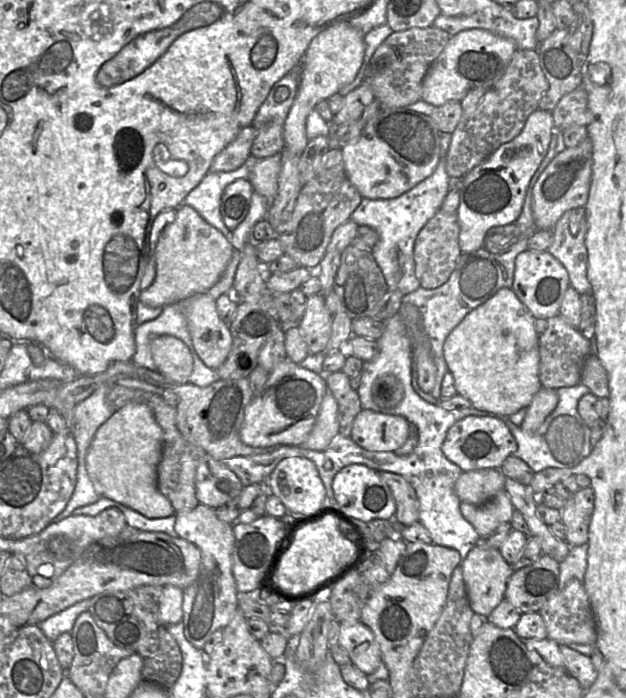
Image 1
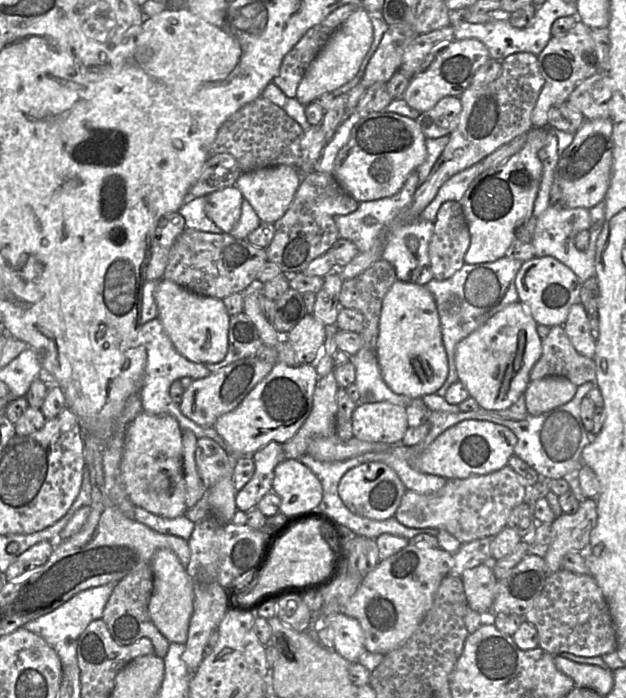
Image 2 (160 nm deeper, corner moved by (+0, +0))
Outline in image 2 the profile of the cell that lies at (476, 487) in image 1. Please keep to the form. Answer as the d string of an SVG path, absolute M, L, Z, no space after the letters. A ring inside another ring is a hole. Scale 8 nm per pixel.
M506 465L489 474L473 476L466 479L447 480L441 489L428 495L418 494L407 489L395 513L395 518L399 523L409 528L446 530L461 544L465 544L477 539L497 535L507 526L509 515L513 509L523 503L524 496L525 487L519 482L518 475Z

